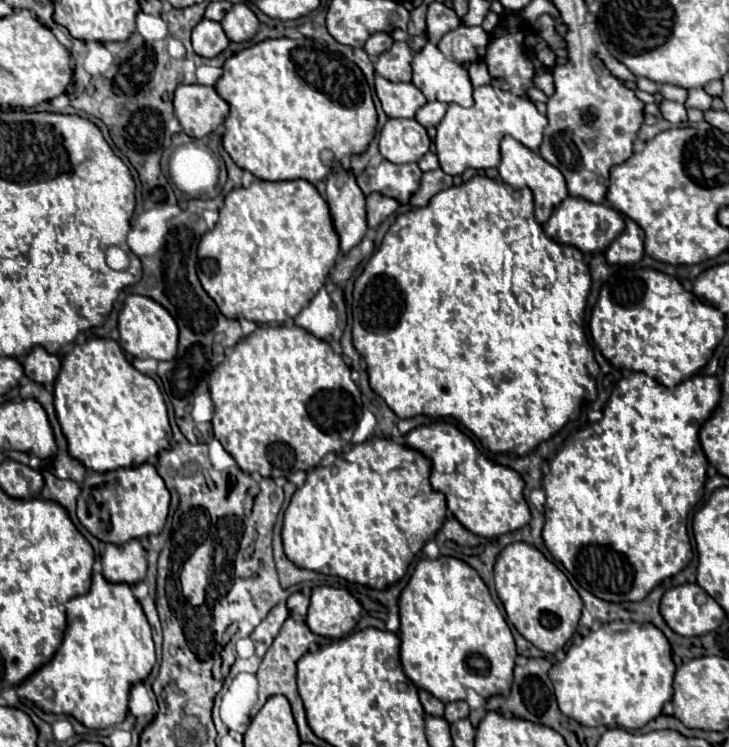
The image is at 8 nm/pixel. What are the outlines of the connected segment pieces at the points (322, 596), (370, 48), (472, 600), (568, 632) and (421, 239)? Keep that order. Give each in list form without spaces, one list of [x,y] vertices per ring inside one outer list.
[[[316,587],[310,597],[310,609],[306,623],[310,629],[324,637],[344,637],[358,623],[362,603],[344,587]]]
[[[374,33],[374,35],[366,41],[364,51],[368,53],[368,57],[370,57],[372,61],[376,61],[378,55],[382,55],[384,51],[388,51],[392,43],[394,43],[394,41],[392,41],[392,37],[390,37],[388,33]]]
[[[438,557],[420,559],[408,585],[400,595],[400,661],[404,673],[414,681],[416,687],[426,689],[440,701],[466,699],[466,691],[474,689],[482,697],[504,693],[512,683],[512,669],[516,659],[516,645],[506,619],[490,597],[490,591],[482,577],[462,559]]]
[[[510,543],[496,559],[494,579],[506,617],[518,633],[542,651],[554,653],[556,649],[562,649],[572,637],[582,611],[582,599],[570,585],[568,577],[534,545]]]
[[[474,175],[462,185],[454,185],[436,193],[426,207],[414,207],[396,217],[396,223],[384,235],[380,249],[364,265],[364,271],[354,283],[354,305],[352,305],[352,333],[354,347],[368,363],[370,387],[388,403],[388,407],[406,417],[428,415],[428,417],[454,417],[468,427],[480,443],[492,453],[518,453],[526,455],[538,447],[538,443],[554,437],[568,421],[578,419],[582,403],[586,403],[588,383],[588,359],[590,343],[584,331],[584,307],[590,291],[590,271],[582,259],[582,253],[572,245],[560,245],[550,239],[542,225],[534,219],[532,191],[518,191],[502,181],[486,175]]]

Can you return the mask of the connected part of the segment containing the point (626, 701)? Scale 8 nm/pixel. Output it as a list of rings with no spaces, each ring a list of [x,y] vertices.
[[[612,621],[590,631],[580,645],[572,645],[566,657],[550,669],[550,681],[554,685],[558,707],[566,717],[572,717],[586,727],[618,725],[624,729],[642,729],[648,721],[658,717],[664,703],[672,699],[674,669],[676,667],[672,661],[672,647],[666,635],[656,625],[636,621]]]

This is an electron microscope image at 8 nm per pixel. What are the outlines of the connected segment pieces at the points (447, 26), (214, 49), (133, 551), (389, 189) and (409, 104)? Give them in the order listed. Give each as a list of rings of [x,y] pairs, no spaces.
[[[441,2],[431,3],[426,13],[426,37],[430,43],[436,45],[448,31],[460,27],[460,23],[462,21],[454,9]]]
[[[202,19],[192,31],[192,47],[202,57],[216,57],[230,45],[222,25],[218,21]]]
[[[130,539],[122,545],[108,543],[102,555],[102,573],[112,583],[136,583],[146,577],[146,549],[140,539]]]
[[[382,161],[378,167],[366,167],[358,175],[358,185],[362,187],[362,191],[366,191],[366,195],[378,191],[382,195],[398,199],[400,203],[408,203],[410,195],[420,185],[420,177],[422,171],[416,163],[396,165],[390,161]]]
[[[376,75],[374,87],[388,117],[414,117],[414,113],[426,103],[422,91],[412,83],[394,83]]]

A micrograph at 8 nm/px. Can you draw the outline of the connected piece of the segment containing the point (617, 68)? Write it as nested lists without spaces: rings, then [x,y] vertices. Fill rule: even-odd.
[[[606,57],[604,59],[606,61],[606,65],[612,69],[612,73],[614,75],[618,75],[618,77],[622,77],[622,79],[626,79],[626,81],[634,81],[636,79],[636,75],[626,67],[626,65],[622,65],[622,63],[618,63],[616,59],[612,59],[612,57]]]

